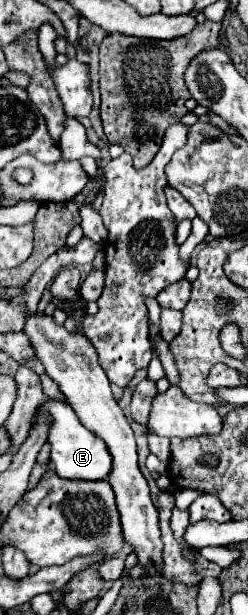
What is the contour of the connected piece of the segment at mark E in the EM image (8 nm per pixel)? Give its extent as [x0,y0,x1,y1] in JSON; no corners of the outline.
[32,400,112,480]

